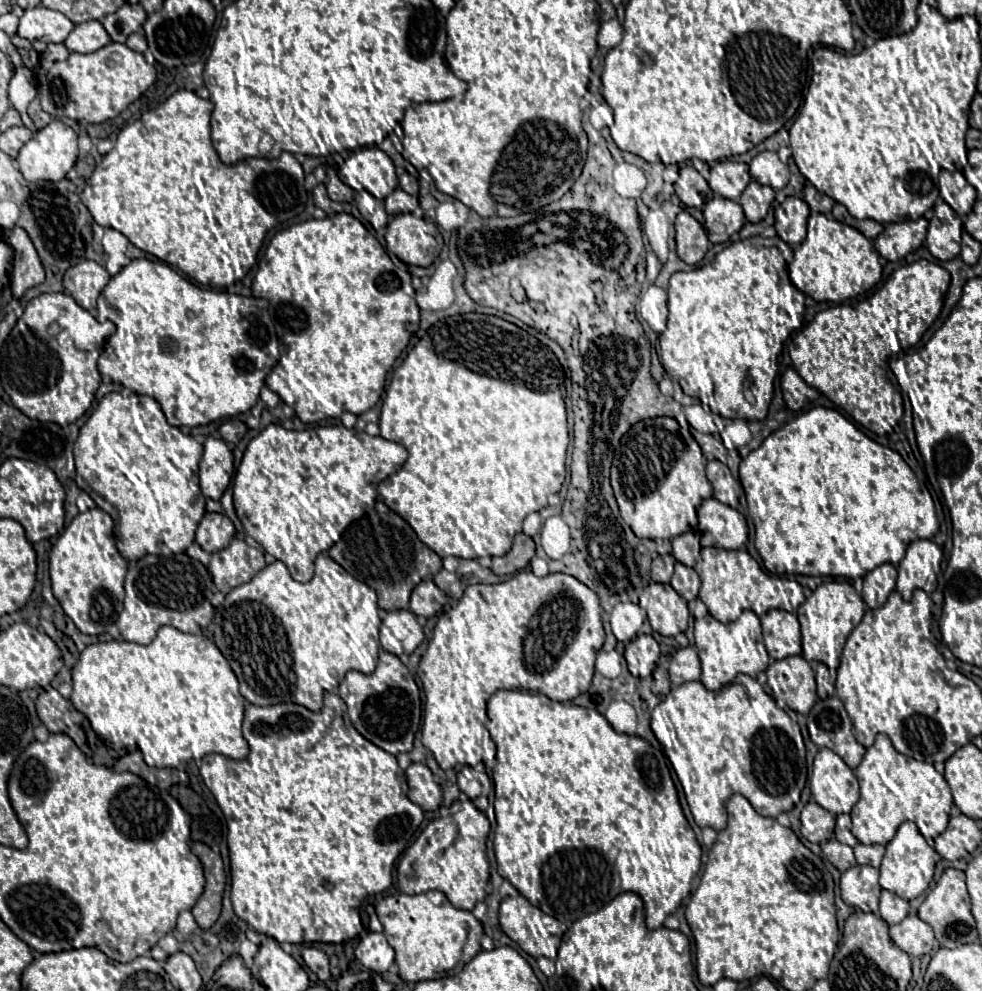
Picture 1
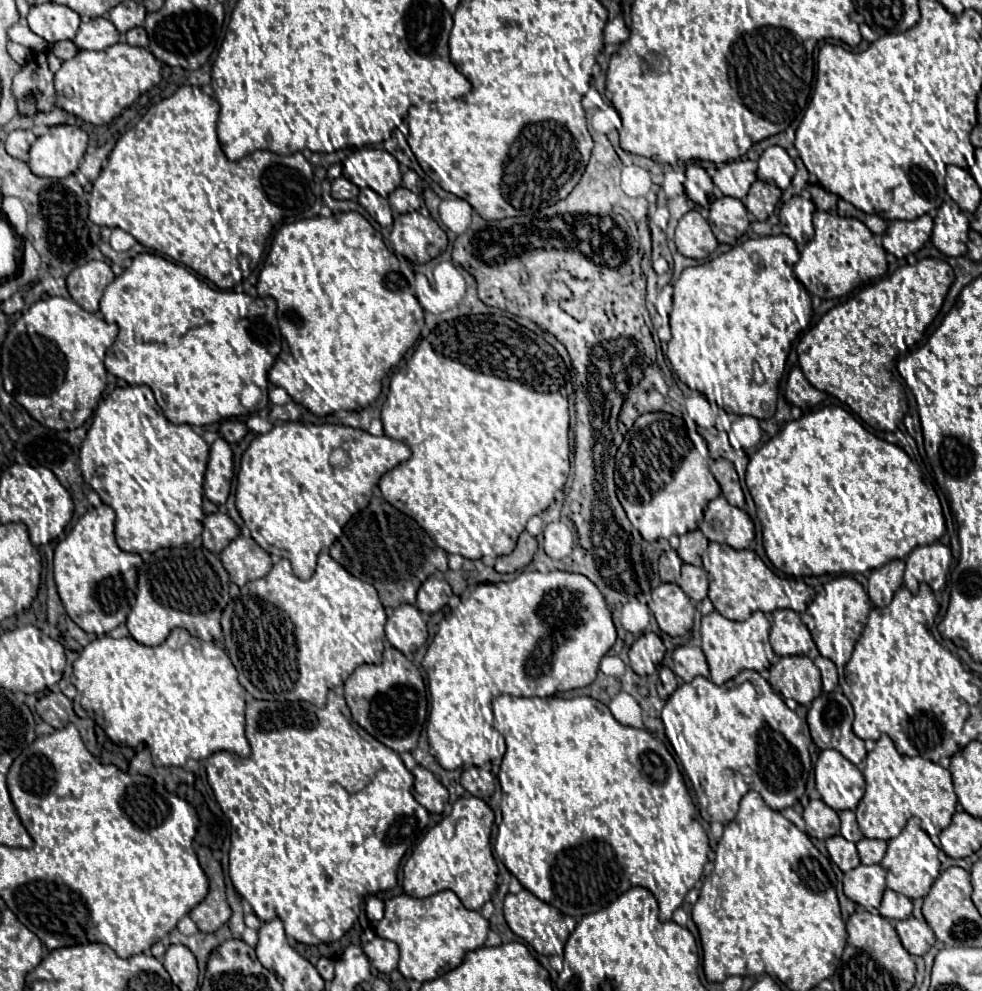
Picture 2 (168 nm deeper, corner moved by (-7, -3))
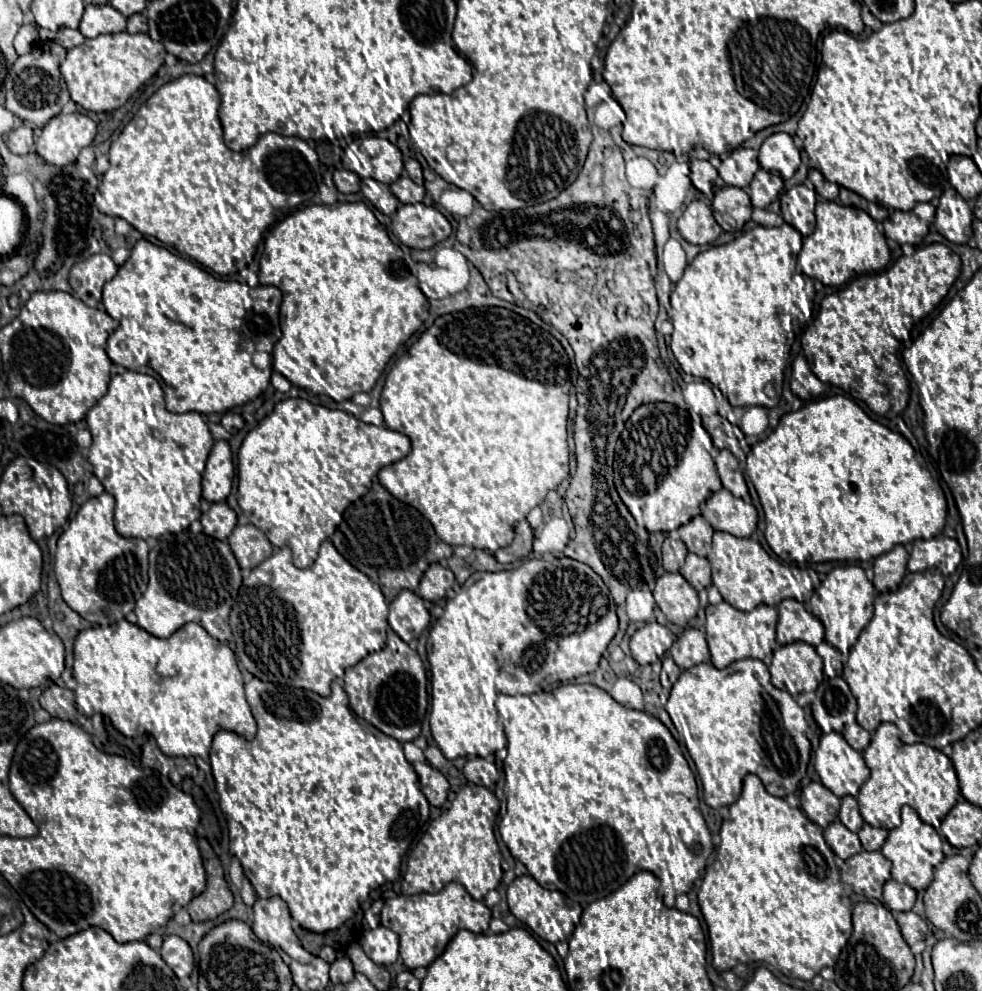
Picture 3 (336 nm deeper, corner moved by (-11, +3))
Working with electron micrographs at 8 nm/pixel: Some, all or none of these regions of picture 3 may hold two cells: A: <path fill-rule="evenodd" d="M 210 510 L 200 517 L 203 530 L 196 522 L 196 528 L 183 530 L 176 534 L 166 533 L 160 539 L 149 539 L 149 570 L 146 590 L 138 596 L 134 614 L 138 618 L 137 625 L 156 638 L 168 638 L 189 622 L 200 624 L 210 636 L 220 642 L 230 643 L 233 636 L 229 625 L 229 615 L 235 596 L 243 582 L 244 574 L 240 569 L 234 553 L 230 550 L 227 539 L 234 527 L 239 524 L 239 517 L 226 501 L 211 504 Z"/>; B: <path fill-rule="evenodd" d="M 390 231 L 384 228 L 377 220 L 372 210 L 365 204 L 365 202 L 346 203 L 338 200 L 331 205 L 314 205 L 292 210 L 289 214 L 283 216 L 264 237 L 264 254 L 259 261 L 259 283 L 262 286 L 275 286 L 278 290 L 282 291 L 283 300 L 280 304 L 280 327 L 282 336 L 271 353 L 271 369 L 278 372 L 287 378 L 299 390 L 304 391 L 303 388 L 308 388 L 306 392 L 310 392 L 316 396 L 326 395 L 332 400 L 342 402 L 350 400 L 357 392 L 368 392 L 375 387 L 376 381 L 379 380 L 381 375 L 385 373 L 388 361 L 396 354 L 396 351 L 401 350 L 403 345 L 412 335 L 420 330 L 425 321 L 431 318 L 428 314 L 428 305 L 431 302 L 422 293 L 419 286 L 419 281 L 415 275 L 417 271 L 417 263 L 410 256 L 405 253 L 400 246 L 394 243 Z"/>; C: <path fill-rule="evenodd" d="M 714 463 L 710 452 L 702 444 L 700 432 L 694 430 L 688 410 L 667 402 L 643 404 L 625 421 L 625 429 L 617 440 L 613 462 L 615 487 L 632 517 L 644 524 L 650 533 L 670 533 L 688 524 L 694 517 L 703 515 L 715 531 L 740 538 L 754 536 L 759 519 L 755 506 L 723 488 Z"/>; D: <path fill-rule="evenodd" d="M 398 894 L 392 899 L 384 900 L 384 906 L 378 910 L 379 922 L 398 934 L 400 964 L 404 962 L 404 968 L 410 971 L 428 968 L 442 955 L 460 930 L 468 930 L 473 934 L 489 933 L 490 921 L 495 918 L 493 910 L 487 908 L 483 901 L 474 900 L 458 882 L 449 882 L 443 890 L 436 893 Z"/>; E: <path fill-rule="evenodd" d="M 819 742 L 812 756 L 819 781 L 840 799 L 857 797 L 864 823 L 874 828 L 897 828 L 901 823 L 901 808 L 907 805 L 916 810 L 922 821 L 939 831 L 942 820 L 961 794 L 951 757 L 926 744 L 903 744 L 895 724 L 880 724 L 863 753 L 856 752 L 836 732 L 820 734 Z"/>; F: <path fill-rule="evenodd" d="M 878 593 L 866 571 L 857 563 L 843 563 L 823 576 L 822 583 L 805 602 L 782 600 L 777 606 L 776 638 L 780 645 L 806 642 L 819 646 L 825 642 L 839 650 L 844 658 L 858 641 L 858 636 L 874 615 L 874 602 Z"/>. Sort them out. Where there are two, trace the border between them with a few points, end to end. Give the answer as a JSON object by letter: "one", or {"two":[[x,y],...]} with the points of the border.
{"A":{"two":[[203,530],[208,536],[226,541]]},"B":"one","C":{"two":[[722,488],[714,491],[706,499],[702,514]]},"D":"one","E":{"two":[[863,753],[862,757],[869,770],[869,775],[859,787],[857,797]]},"F":{"two":[[805,603],[804,607],[821,623],[825,640]]}}

